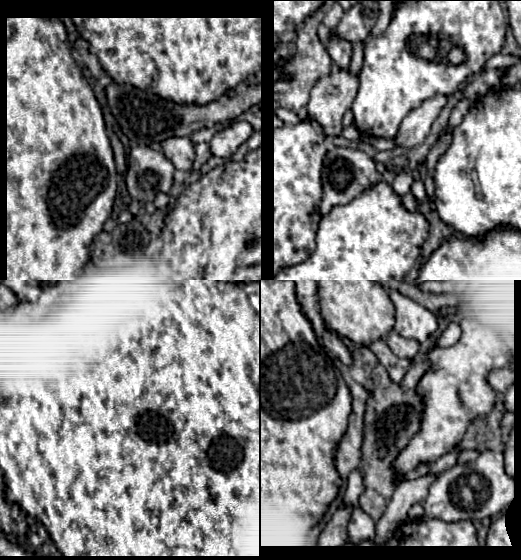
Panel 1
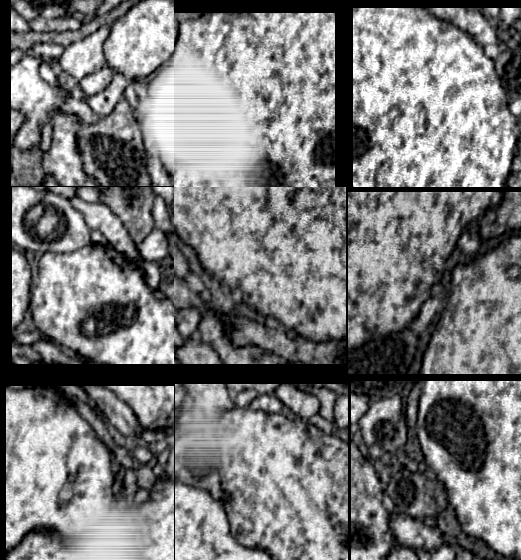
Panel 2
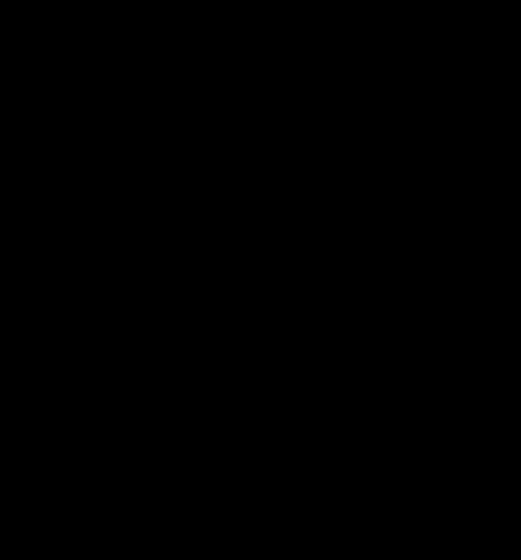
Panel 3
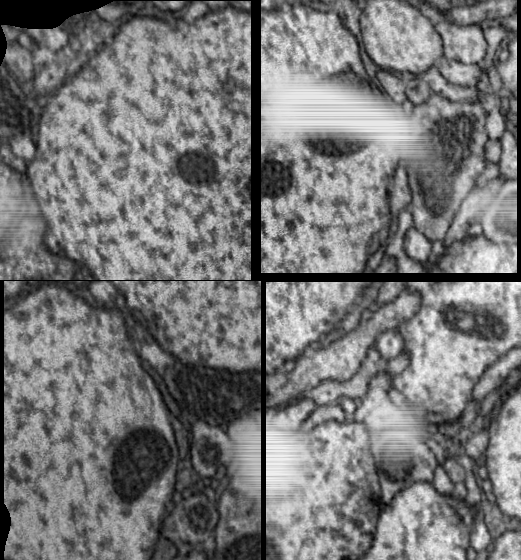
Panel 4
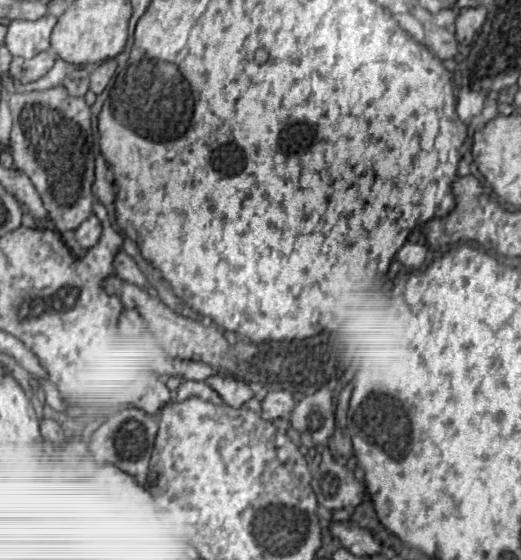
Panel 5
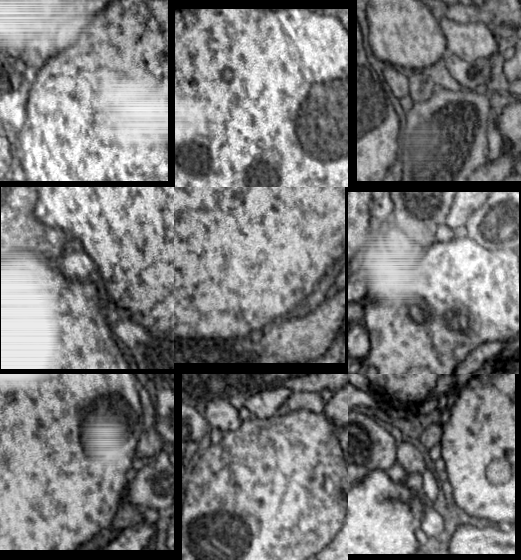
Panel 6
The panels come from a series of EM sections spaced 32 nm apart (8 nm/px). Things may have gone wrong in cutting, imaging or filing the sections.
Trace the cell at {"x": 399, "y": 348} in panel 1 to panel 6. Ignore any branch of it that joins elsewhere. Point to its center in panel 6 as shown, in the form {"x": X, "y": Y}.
{"x": 471, "y": 75}

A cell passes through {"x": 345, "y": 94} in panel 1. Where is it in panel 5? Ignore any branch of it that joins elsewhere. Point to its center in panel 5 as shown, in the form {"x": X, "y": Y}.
{"x": 147, "y": 391}

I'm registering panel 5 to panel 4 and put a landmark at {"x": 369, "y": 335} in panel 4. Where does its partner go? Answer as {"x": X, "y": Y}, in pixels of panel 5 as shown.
{"x": 150, "y": 312}

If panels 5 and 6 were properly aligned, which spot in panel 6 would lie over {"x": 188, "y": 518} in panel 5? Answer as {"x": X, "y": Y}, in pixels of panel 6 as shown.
{"x": 310, "y": 526}

